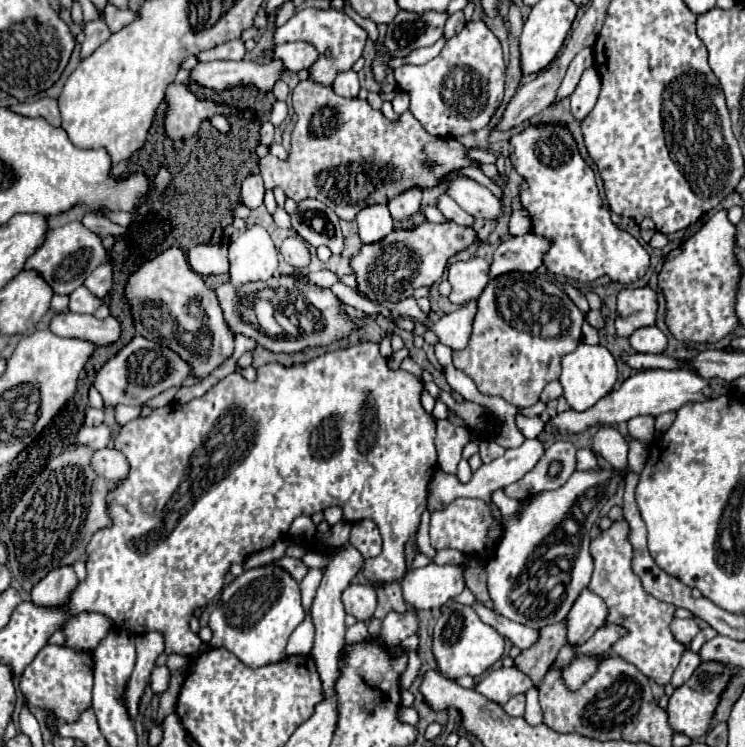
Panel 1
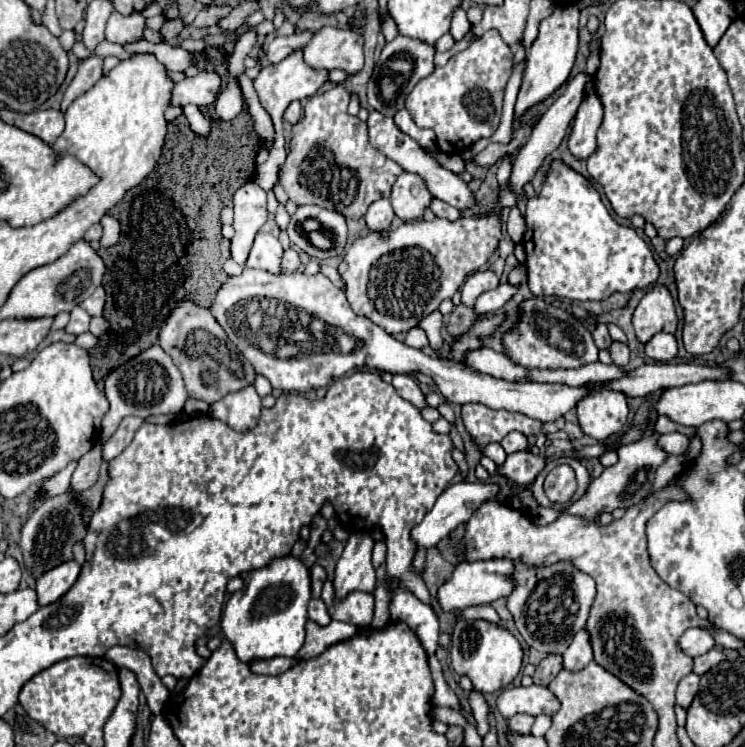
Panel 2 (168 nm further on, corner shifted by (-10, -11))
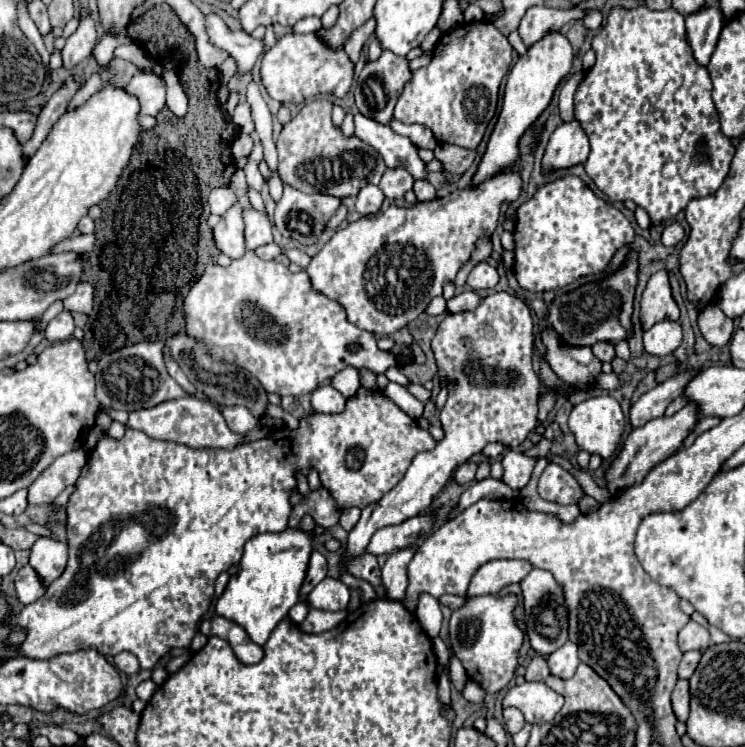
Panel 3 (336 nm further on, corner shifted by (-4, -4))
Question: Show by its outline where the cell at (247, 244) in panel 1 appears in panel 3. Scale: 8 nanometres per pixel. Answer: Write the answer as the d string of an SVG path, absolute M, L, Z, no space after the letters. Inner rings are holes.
M256 208L244 210L244 224L246 224L246 248L256 250L258 246L272 242L272 222L266 212Z

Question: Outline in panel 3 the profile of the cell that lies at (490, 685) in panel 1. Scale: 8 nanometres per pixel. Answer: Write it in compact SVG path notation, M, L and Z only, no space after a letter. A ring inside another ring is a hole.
M524 682L510 688L502 704L504 708L518 708L530 724L544 724L560 712L564 698L548 688L544 682Z

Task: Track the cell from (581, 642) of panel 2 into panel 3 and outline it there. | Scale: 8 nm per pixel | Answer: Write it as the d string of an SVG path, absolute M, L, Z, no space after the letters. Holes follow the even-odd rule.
M566 642L562 648L558 648L556 652L552 652L548 658L548 666L550 666L550 674L558 676L558 678L572 678L580 660L578 660L578 648L572 642Z

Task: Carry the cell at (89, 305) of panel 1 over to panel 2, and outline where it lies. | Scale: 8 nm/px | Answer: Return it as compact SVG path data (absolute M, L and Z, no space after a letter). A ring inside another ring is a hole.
M74 307L70 311L70 321L66 325L66 331L72 335L80 335L88 331L88 325L90 325L90 315L82 307Z

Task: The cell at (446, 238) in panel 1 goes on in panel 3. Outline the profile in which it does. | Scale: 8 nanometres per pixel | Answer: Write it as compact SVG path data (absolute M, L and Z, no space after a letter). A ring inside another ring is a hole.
M510 170L510 172L502 172L502 174L498 174L498 176L494 176L494 178L486 180L486 182L482 182L482 184L476 186L476 188L456 190L456 192L444 196L444 198L436 198L436 200L430 200L430 202L416 202L414 206L408 206L408 208L392 204L392 206L390 206L388 210L384 210L380 216L378 216L378 214L376 214L376 216L364 216L364 218L360 218L360 220L348 224L346 228L338 230L338 232L330 238L330 242L310 260L310 264L306 266L310 284L312 284L312 288L316 288L316 292L328 296L330 300L336 300L338 304L342 304L342 308L346 310L348 322L356 324L356 326L362 328L362 330L374 332L374 334L392 334L392 332L404 328L408 322L416 320L416 318L426 310L426 306L430 304L432 298L442 296L442 286L444 286L446 282L452 282L454 276L456 276L456 272L460 270L460 266L468 262L468 258L470 258L470 254L472 254L472 250L474 250L476 240L478 240L482 234L492 236L492 232L496 230L496 224L498 224L498 216L500 216L502 204L504 204L504 202L514 202L514 200L518 198L518 194L520 194L520 188L522 188L522 180L520 180L518 170Z

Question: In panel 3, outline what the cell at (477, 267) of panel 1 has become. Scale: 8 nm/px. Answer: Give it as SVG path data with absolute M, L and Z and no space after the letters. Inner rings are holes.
M480 262L478 266L474 266L474 270L468 274L468 286L472 290L490 290L498 284L500 276L496 272L494 266L490 266L488 262Z

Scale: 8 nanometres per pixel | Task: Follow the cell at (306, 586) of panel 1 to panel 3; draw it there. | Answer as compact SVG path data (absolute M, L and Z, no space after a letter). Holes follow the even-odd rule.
M310 608L306 620L302 622L302 630L308 632L308 634L320 634L320 632L326 632L326 630L338 626L344 618L346 618L344 610L326 612L326 610L314 610L314 608Z

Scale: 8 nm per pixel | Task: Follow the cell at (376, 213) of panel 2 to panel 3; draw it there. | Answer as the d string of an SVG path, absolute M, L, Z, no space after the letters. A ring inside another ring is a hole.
M366 184L364 188L360 188L358 196L356 196L356 210L362 214L362 216L368 216L368 214L376 214L382 206L382 200L384 200L384 194L378 186L374 184Z

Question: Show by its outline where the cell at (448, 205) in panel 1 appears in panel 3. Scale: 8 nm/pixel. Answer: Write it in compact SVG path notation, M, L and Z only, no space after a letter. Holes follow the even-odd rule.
M416 180L414 182L414 194L420 202L428 202L428 200L434 200L436 198L436 188L432 184L428 184L426 180Z

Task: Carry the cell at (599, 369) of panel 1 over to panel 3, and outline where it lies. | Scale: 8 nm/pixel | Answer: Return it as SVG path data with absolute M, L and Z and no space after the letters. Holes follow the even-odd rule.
M598 396L598 398L586 398L584 402L576 404L574 410L570 412L570 418L568 418L568 426L576 438L576 444L580 450L586 450L590 454L598 454L602 460L608 460L614 456L618 444L620 444L620 438L622 438L622 432L624 432L624 414L622 414L622 408L620 404L610 398L610 396Z

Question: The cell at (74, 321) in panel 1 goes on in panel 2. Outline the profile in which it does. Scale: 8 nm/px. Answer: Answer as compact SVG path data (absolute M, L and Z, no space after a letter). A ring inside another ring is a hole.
M86 331L86 333L82 333L82 335L78 335L78 337L76 337L76 345L78 345L78 347L82 347L82 349L86 349L86 351L90 351L92 347L96 347L96 345L98 345L98 337L96 337L96 335L92 335L90 331Z

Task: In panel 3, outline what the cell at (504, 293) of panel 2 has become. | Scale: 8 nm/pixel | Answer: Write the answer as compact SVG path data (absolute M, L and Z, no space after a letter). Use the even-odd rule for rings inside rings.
M460 292L458 296L450 298L446 302L446 312L466 312L466 310L474 310L480 304L480 296L476 292Z

